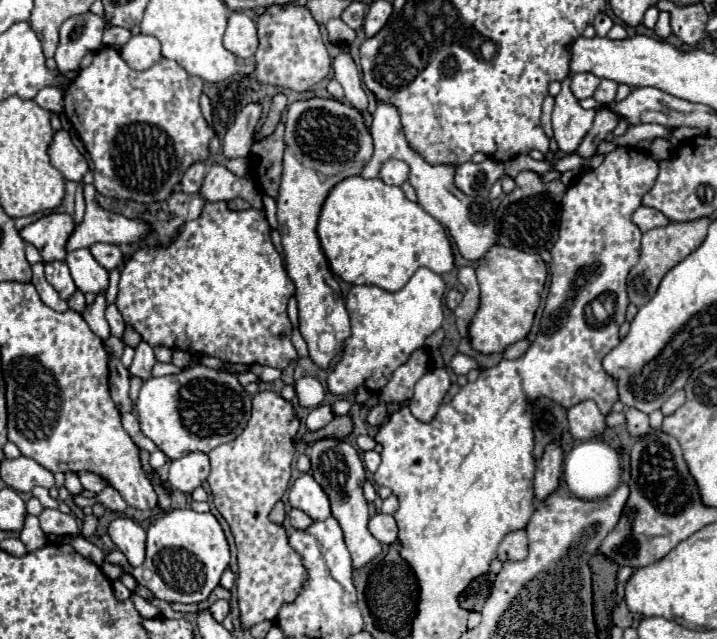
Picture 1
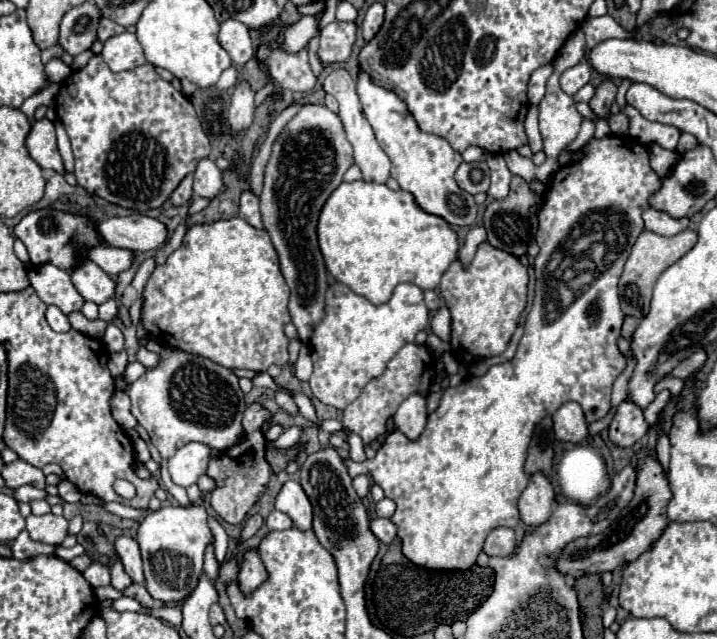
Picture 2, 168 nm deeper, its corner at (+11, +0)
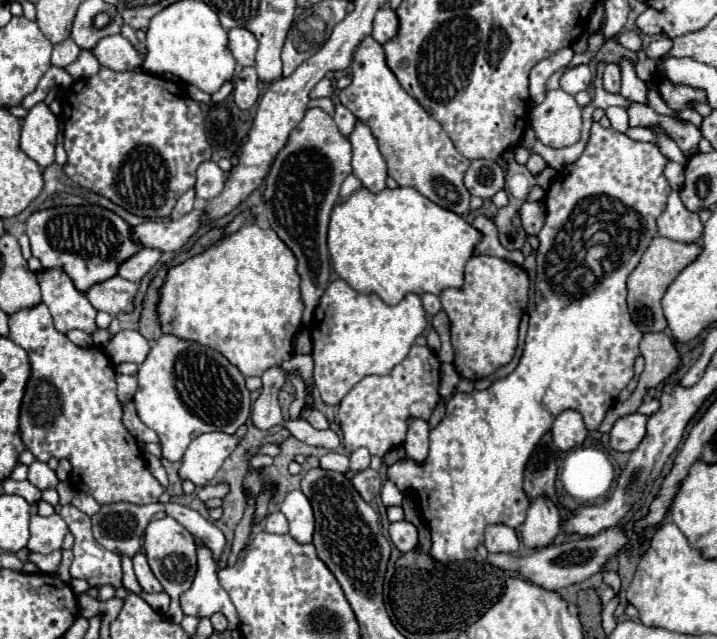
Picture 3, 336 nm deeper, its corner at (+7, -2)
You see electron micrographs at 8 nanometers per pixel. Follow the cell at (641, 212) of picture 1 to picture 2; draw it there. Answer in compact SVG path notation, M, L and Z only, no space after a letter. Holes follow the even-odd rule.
M647 209L643 213L643 221L645 221L645 229L649 229L657 235L663 235L663 237L673 237L673 235L677 235L689 227L687 217L673 219L665 211L657 211L657 209Z

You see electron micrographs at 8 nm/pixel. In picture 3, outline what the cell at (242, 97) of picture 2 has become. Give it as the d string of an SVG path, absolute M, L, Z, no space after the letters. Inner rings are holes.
M243 67L241 73L233 79L233 97L235 105L243 111L251 109L259 99L259 77L255 67Z

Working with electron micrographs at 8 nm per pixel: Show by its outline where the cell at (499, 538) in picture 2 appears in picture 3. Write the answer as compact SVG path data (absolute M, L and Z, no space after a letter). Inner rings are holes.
M489 525L485 529L485 547L489 553L515 553L519 549L515 529L505 525Z

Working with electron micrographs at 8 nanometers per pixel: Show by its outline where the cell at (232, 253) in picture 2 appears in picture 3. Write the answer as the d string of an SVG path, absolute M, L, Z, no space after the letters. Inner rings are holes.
M247 223L231 235L223 235L199 255L167 269L155 307L161 331L219 351L245 377L261 377L267 369L279 367L293 357L293 337L301 329L303 315L295 267L297 261L291 249L277 233L273 233L273 229L261 229L257 223Z

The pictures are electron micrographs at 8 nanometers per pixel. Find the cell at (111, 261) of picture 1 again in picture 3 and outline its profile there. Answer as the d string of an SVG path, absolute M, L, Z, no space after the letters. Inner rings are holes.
M141 249L127 261L123 261L117 269L117 273L127 281L139 281L161 257L161 251L157 249Z

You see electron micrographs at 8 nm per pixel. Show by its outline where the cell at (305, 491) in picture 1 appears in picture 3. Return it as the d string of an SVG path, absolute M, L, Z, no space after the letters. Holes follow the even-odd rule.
M301 491L287 493L287 497L283 501L283 515L289 521L289 533L299 543L311 543L315 519L313 519L311 503Z

